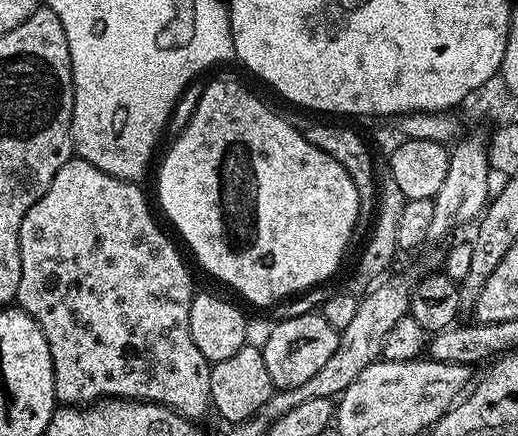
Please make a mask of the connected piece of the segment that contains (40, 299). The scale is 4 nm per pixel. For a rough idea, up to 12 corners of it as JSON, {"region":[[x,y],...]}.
{"region":[[79,156],[20,229],[57,403],[209,413],[192,274]]}

